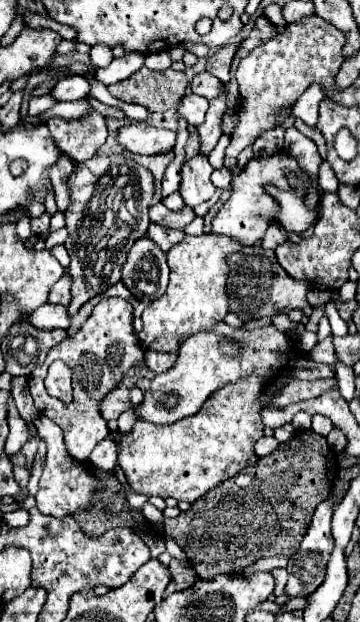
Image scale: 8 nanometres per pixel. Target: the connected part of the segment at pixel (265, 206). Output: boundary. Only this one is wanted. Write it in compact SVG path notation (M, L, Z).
M278 151L274 155L250 159L250 163L242 169L242 173L232 181L232 195L222 205L222 209L218 211L218 215L214 217L212 231L220 233L220 235L230 235L234 239L240 239L246 245L256 245L264 237L264 231L268 229L268 225L276 223L272 219L272 211L276 211L276 203L272 203L272 197L264 191L264 183L276 183L276 187L288 187L288 173L296 175L296 179L300 179L306 185L304 203L308 203L310 209L318 209L320 191L316 191L310 185L310 175L306 171L300 171L298 161L292 159L290 153Z

